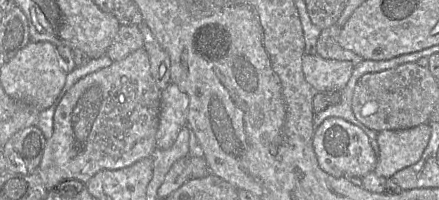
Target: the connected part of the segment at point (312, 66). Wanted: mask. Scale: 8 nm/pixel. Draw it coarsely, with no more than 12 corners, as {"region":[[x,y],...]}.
{"region":[[304,54],[302,70],[315,92],[341,91],[354,65]]}

